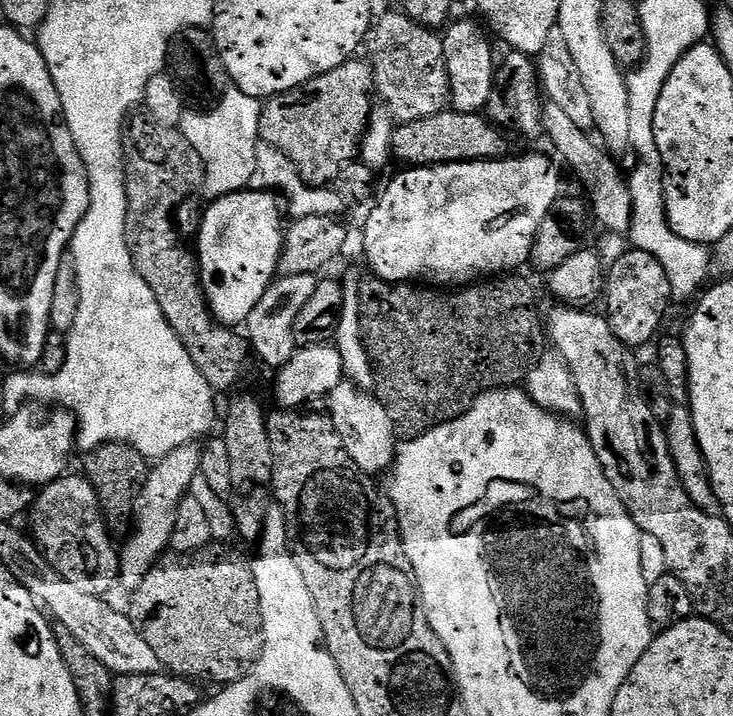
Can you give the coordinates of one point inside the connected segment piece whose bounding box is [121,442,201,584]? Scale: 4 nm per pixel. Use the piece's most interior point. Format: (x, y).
(170, 480)

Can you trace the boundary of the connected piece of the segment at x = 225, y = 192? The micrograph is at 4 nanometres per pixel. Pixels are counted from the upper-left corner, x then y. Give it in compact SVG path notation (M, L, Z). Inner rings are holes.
M232 86L215 107L205 111L208 112L205 116L199 116L191 110L184 112L179 129L184 133L186 142L190 142L190 146L196 151L197 161L202 165L202 188L204 184L205 190L210 194L209 197L229 196L231 192L241 191L247 185L244 183L247 182L248 176L250 180L250 173L256 163L256 146L260 140L261 107L261 101L255 100L250 94L242 94L242 90Z

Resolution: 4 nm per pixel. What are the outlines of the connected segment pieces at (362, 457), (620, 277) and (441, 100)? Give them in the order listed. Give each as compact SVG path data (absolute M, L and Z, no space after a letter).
M341 382L331 394L326 397L327 415L336 432L342 438L350 458L358 462L360 469L367 476L379 477L379 472L384 472L393 467L398 451L398 437L396 427L375 395L369 394L365 389L356 387L351 382Z
M627 251L607 269L602 305L604 304L603 311L614 338L623 342L625 348L637 350L636 348L650 343L655 338L656 331L668 312L668 300L673 299L673 294L666 278L666 270L658 266L658 258L645 252Z
M388 10L388 13L386 13L385 16L381 18L381 20L379 17L379 19L373 23L370 29L370 35L366 41L366 52L368 48L369 54L372 55L372 57L370 57L370 63L372 66L372 79L374 81L374 88L378 93L379 99L380 96L382 99L384 99L384 104L386 107L388 107L389 114L392 115L393 118L396 119L396 122L399 122L400 124L409 124L415 120L425 120L434 114L445 111L445 109L449 107L450 89L448 87L448 63L444 57L443 39L441 39L439 35L436 35L437 33L433 31L433 29L425 28L423 24L419 24L417 20L411 20L410 17L404 15L404 13L399 10Z

